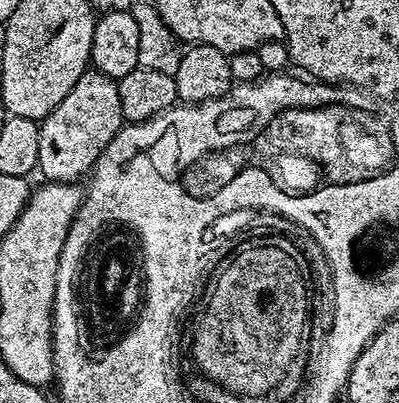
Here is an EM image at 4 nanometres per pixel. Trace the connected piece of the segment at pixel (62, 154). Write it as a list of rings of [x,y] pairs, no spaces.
[[[94,69],[81,73],[81,77],[77,77],[77,85],[65,93],[61,105],[57,105],[57,109],[39,123],[38,174],[43,174],[42,178],[49,183],[79,181],[83,174],[86,176],[94,168],[109,141],[113,141],[124,126],[118,82]]]

